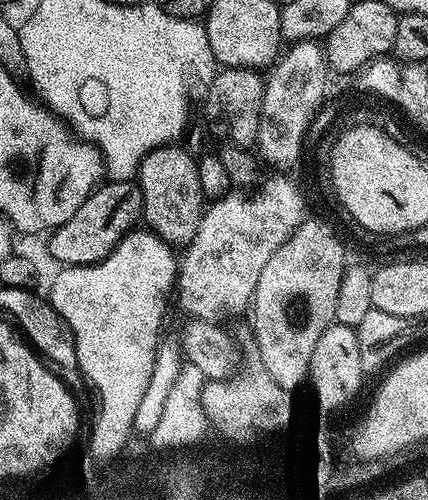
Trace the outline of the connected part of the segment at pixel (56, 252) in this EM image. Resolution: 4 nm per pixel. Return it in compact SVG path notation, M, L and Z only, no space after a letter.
M110 180L94 189L89 198L72 214L68 222L64 222L58 228L49 233L50 256L59 260L62 266L77 266L80 264L99 264L110 253L127 232L135 227L134 219L139 219L142 211L142 190L137 183L129 180Z

